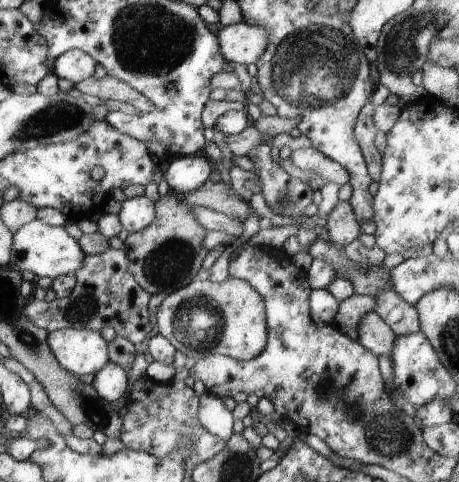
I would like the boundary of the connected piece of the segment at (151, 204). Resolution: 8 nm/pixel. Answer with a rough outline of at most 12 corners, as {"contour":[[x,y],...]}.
{"contour":[[146,196],[127,199],[117,215],[128,234],[157,218],[156,203]]}

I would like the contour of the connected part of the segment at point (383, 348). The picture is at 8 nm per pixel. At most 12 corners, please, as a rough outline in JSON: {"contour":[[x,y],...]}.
{"contour":[[373,309],[357,323],[357,339],[391,360],[396,334]]}

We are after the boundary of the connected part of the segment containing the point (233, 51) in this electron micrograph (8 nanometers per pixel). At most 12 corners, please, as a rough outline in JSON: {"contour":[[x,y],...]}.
{"contour":[[246,21],[220,27],[228,62],[255,63],[269,32]]}

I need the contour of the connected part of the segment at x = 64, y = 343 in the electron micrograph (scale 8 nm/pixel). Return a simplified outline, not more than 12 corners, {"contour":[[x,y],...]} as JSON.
{"contour":[[99,330],[47,333],[56,360],[77,376],[110,361]]}

